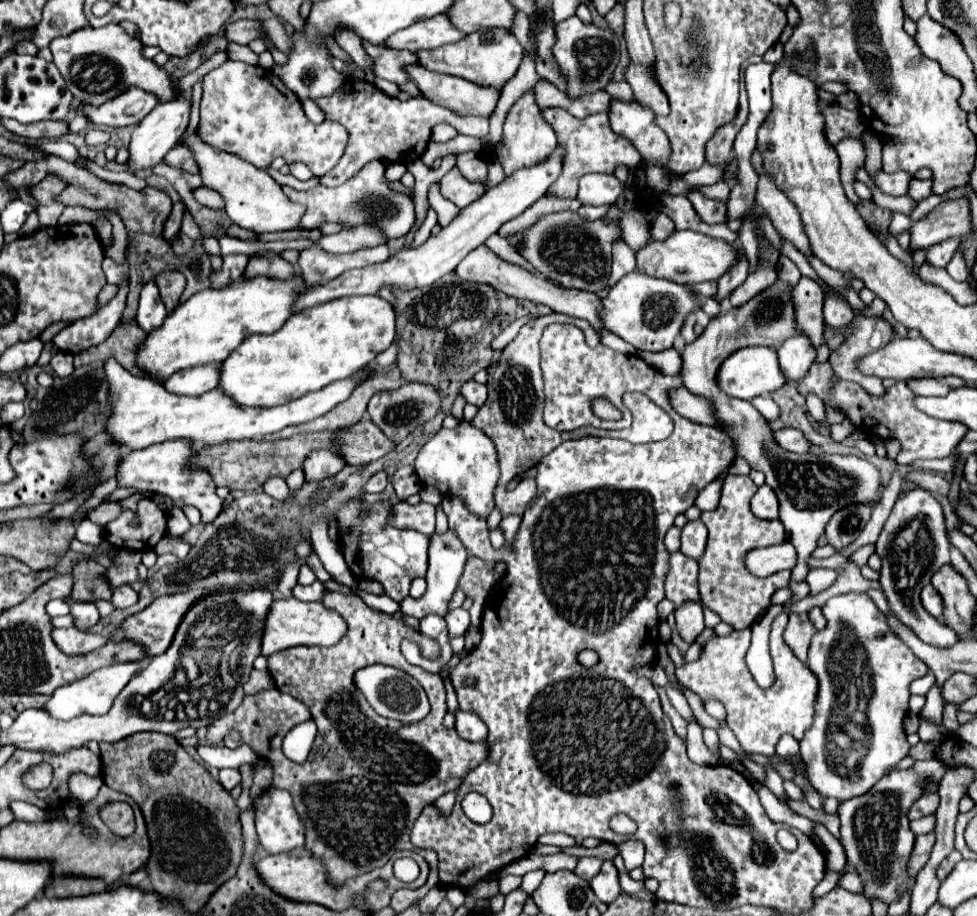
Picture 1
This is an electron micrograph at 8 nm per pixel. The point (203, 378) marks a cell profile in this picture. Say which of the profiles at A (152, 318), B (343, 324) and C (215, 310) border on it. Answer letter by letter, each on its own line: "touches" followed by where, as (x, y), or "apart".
A: apart
B: touches (218, 377)
C: touches (189, 368)

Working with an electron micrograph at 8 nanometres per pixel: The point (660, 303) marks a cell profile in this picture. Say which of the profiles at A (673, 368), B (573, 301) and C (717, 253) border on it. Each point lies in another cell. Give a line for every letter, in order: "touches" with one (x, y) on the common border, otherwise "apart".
A: touches (654, 351)
B: touches (600, 314)
C: touches (662, 278)

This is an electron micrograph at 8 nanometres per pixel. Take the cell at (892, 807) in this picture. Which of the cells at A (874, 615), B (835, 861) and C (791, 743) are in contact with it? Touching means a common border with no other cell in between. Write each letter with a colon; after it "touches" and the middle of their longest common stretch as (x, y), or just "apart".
A: touches (870, 789)
B: touches (843, 849)
C: apart

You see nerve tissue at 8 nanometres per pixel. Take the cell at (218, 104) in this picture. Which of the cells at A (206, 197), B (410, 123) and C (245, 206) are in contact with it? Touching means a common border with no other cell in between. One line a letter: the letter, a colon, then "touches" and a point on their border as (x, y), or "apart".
A: apart
B: touches (345, 146)
C: touches (228, 151)

